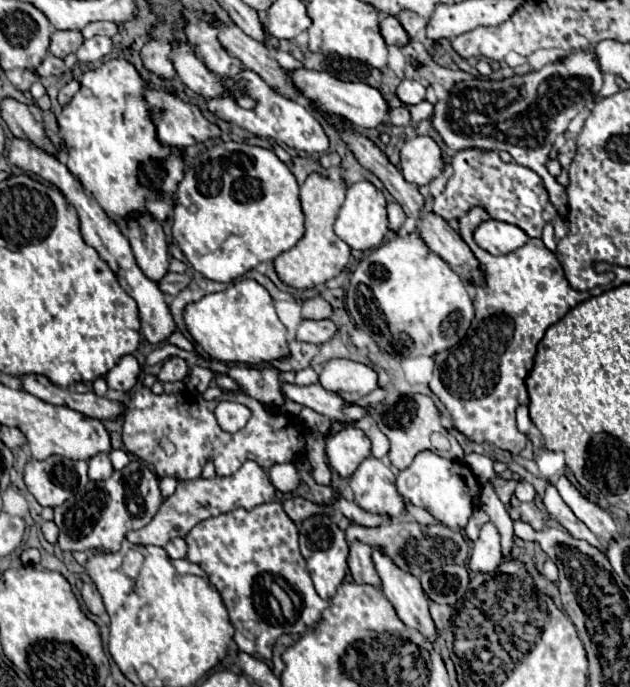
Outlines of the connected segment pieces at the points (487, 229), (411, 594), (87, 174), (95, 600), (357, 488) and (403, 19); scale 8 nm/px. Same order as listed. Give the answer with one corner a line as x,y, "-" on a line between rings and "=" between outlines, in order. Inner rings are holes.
485,220
475,228
473,240
489,254
499,256
499,254
507,254
523,246
529,240
529,236
515,224
499,222
499,220
=
373,550
373,562
375,562
375,568
383,582
381,590
387,596
387,600
393,604
401,622
409,628
419,630
425,636
425,640
435,642
435,638
437,638
435,624
429,616
427,598
425,598
425,592
423,592
419,580
411,574
403,574
391,562
391,558
383,558
383,554
379,554
379,550
=
107,60
99,68
87,70
81,78
79,92
63,108
57,118
57,124
69,150
69,170
81,180
83,188
93,194
93,198
99,202
99,206
107,212
111,220
123,222
123,214
127,214
127,210
147,210
159,220
165,220
171,214
175,206
175,194
171,194
171,188
165,186
165,174
169,174
173,166
173,174
181,178
179,174
183,172
185,162
177,148
169,148
161,142
155,142
155,122
151,122
151,112
147,110
147,102
143,102
141,76
137,74
131,62
=
85,582
83,590
81,590
81,596
83,596
83,602
89,608
89,612
93,612
95,616
103,616
105,614
103,600
99,598
99,592
95,590
95,586
91,582
=
373,456
361,462
357,472
351,476
349,486
355,494
355,502
367,512
389,518
399,518
407,512
405,500
395,488
395,474
=
403,10
399,16
397,16
397,20
401,22
401,26
407,30
407,34
413,38
419,30
423,30
425,26
427,26
427,22
423,20
423,18
419,18
417,14
413,14
413,12
409,12
409,10

